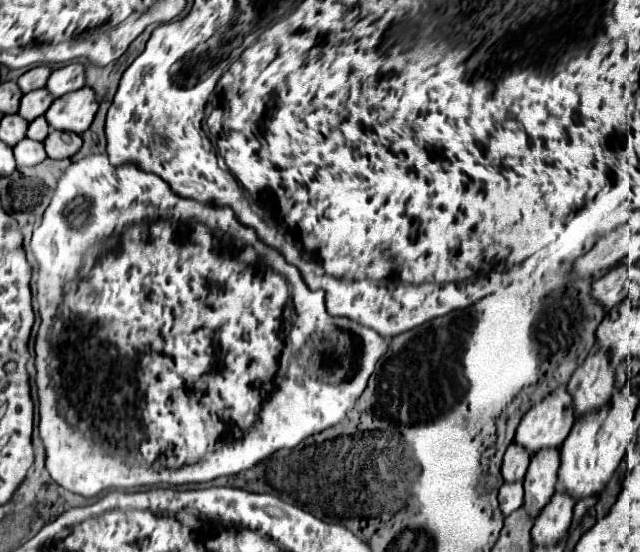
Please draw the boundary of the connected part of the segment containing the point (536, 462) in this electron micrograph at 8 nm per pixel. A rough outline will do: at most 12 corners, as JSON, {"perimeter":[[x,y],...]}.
{"perimeter":[[559,449],[531,457],[525,503],[531,519],[551,501]]}

